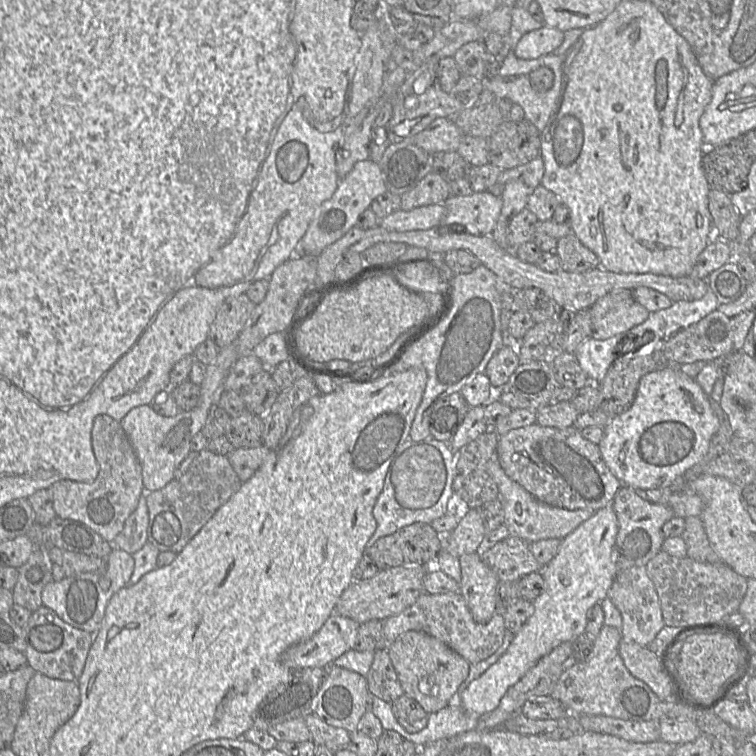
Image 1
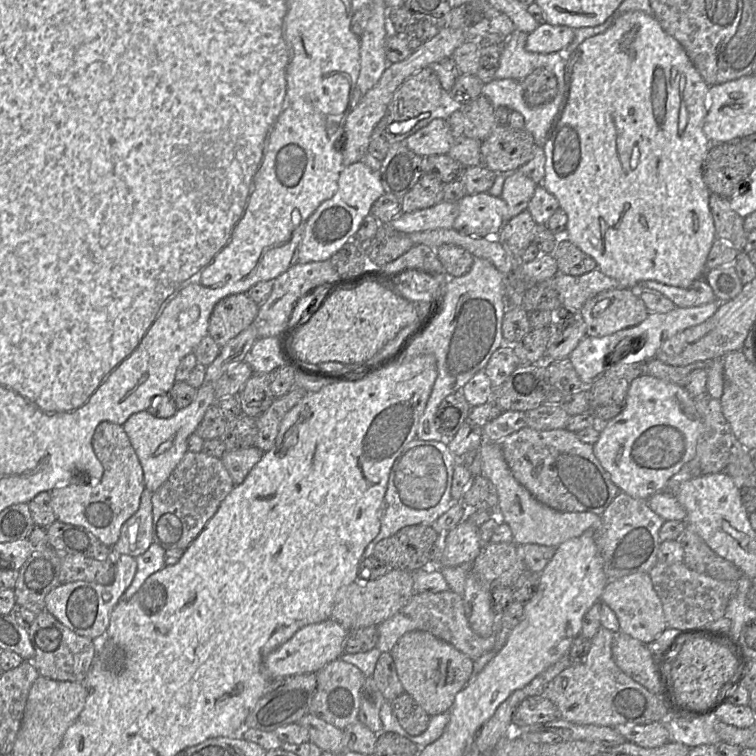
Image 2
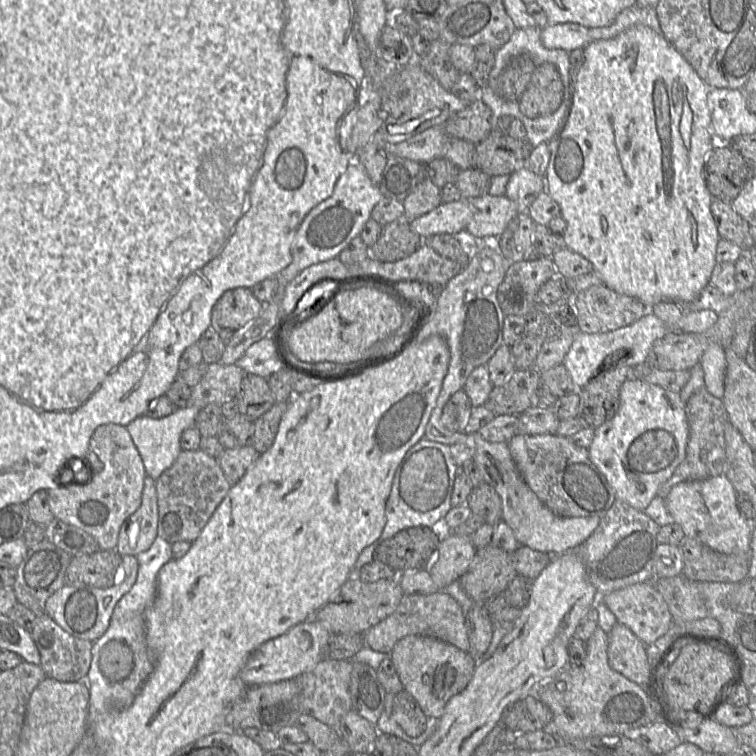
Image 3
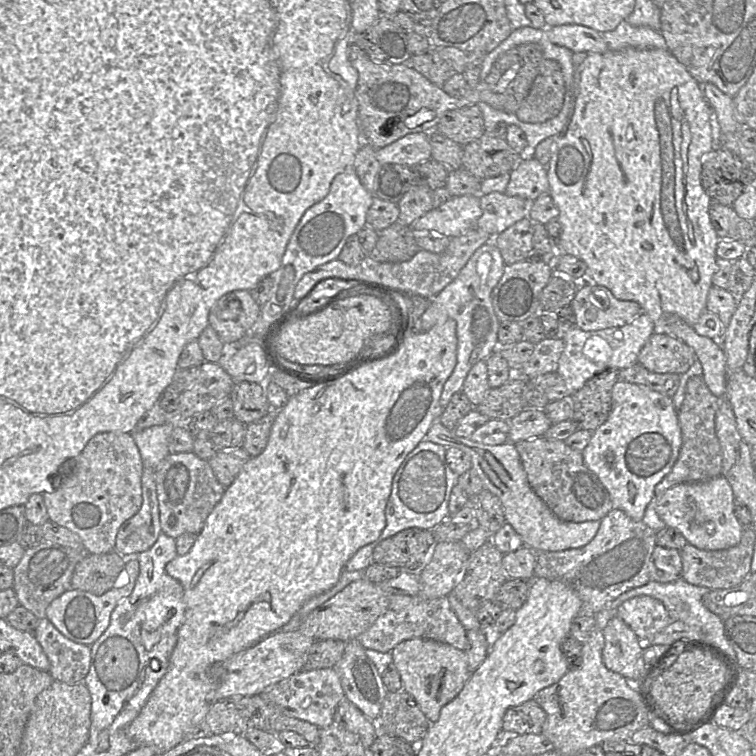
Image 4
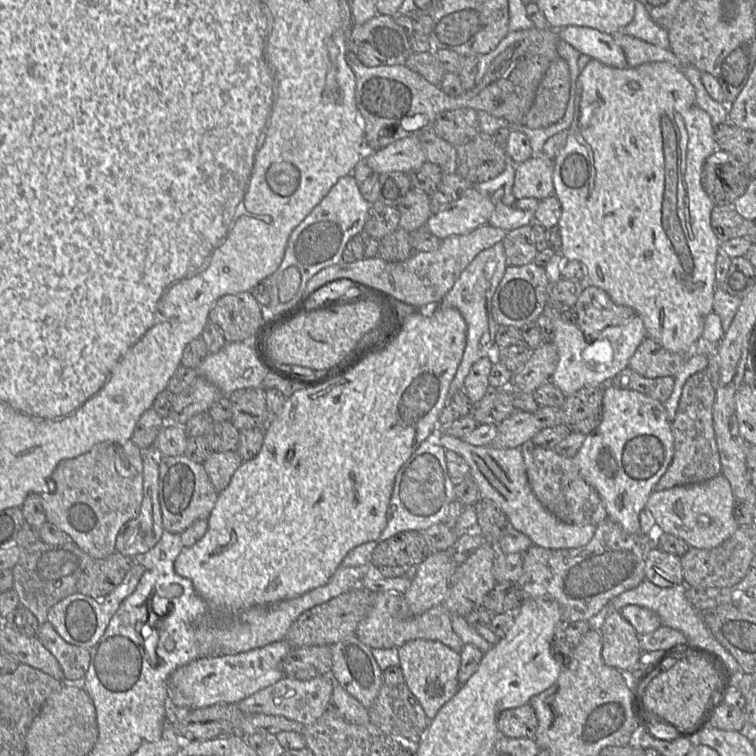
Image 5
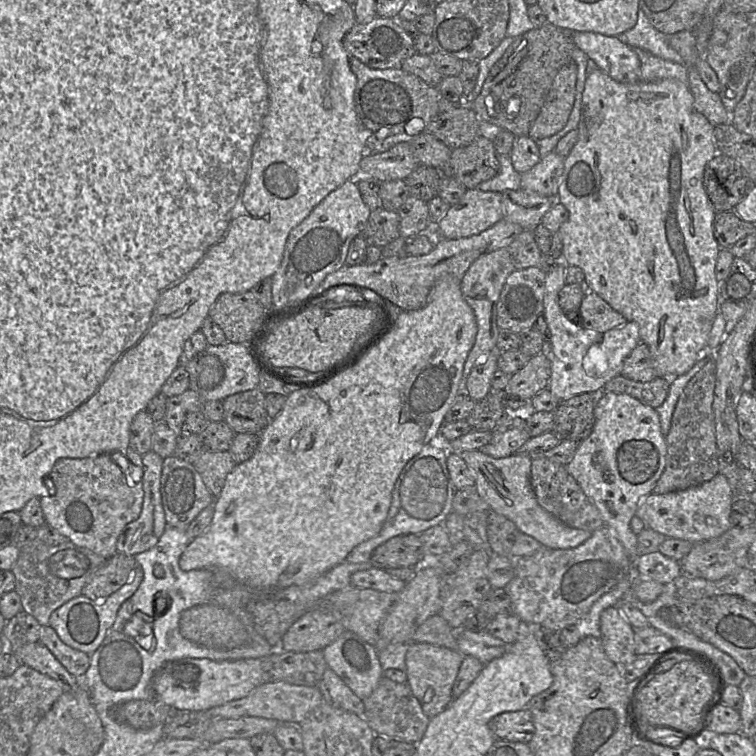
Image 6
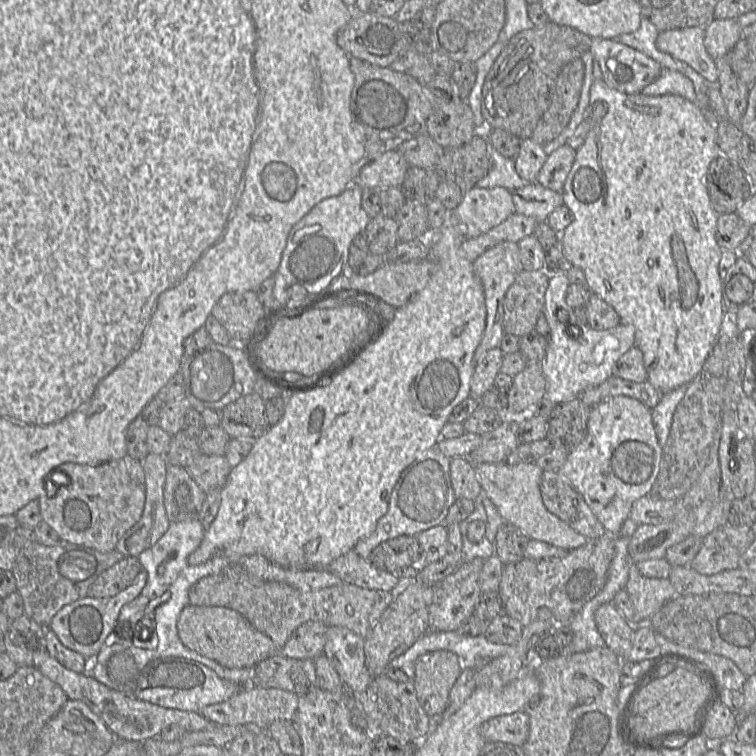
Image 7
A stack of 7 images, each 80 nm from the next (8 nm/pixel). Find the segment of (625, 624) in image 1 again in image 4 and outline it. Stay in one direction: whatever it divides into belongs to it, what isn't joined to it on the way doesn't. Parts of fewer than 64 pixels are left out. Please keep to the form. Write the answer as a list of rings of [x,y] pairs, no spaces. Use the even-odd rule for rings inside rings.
[[[646,595],[624,601],[616,608],[614,615],[628,625],[642,642],[672,621],[662,602]]]

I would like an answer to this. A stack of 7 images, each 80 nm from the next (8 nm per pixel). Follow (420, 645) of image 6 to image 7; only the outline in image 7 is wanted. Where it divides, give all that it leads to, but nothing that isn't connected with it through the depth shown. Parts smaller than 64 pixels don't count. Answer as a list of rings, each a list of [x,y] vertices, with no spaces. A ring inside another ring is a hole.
[[[447,650],[418,657],[413,684],[418,702],[428,716],[440,714],[445,709],[450,690],[463,667],[459,656]]]

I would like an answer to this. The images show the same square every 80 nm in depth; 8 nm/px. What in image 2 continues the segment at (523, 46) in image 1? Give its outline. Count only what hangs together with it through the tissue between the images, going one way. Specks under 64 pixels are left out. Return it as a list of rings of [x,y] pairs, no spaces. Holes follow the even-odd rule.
[[[539,24],[528,34],[525,49],[532,53],[548,54],[563,52],[572,42],[575,30],[568,26]]]

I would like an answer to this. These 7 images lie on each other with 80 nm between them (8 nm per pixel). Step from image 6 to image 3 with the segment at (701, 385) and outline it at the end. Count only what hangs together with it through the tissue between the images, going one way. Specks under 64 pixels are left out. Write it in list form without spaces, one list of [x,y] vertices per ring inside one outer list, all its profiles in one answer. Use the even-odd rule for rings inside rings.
[[[702,386],[688,399],[685,409],[689,425],[686,456],[673,475],[659,487],[657,496],[663,499],[669,494],[672,487],[681,482],[713,478],[723,475],[726,470],[724,426],[728,419],[722,399],[714,397],[705,386]]]

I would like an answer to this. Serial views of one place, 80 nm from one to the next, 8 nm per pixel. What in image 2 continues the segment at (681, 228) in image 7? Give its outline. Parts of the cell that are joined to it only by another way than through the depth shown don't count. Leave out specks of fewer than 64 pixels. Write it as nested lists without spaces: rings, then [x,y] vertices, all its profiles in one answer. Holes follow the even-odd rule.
[[[642,11],[620,15],[605,32],[585,39],[575,51],[567,55],[564,98],[550,132],[541,144],[546,157],[542,186],[558,200],[559,208],[567,215],[563,237],[591,256],[597,263],[597,269],[616,280],[620,287],[635,288],[644,281],[653,280],[669,286],[687,288],[704,277],[706,259],[715,240],[714,220],[709,208],[711,192],[702,179],[702,164],[711,146],[703,131],[703,122],[708,111],[709,88],[683,46],[663,30],[653,14]]]

